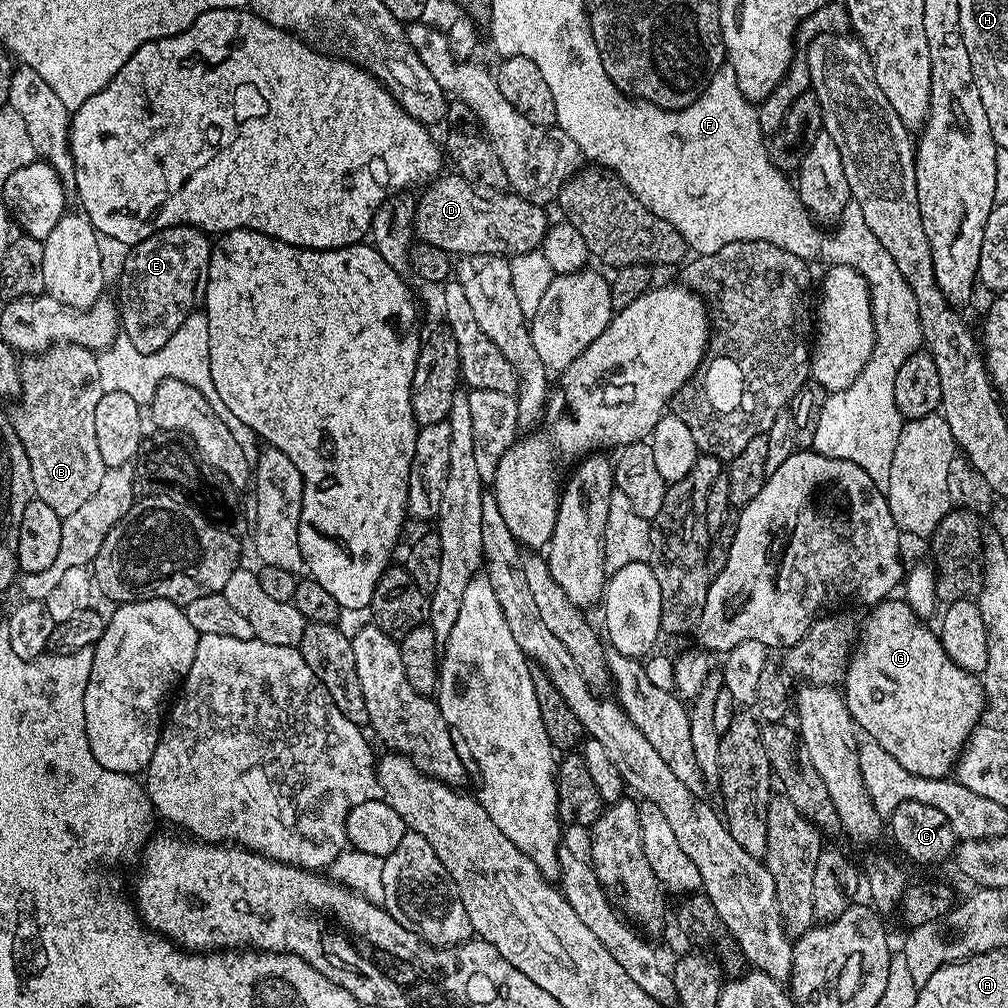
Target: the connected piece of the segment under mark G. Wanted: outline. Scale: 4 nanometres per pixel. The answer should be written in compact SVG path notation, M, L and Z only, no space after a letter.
M894 599L873 603L872 616L859 625L858 639L842 681L844 701L857 729L863 735L865 732L871 743L882 746L902 770L926 779L945 779L955 769L961 749L981 723L980 715L986 712L984 685L977 673L967 672L952 661L939 635L924 625L927 623L914 614L907 600Z

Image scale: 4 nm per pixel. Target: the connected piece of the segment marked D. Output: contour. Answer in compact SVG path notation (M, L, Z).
M457 174L441 175L423 189L420 201L415 201L414 236L417 241L424 241L430 246L441 247L451 253L473 256L474 254L490 254L511 258L526 252L535 252L541 247L544 236L550 225L550 218L539 204L515 194L496 194L493 200L487 200L483 191L477 190L471 183Z

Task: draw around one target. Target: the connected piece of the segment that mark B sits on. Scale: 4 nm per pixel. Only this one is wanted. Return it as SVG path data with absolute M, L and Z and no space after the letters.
M65 342L54 344L45 352L25 356L28 357L19 361L22 399L16 412L11 413L12 425L26 450L26 458L30 458L35 499L46 502L54 514L63 518L74 514L98 490L107 472L95 437L95 407L104 393L97 355L91 349Z

